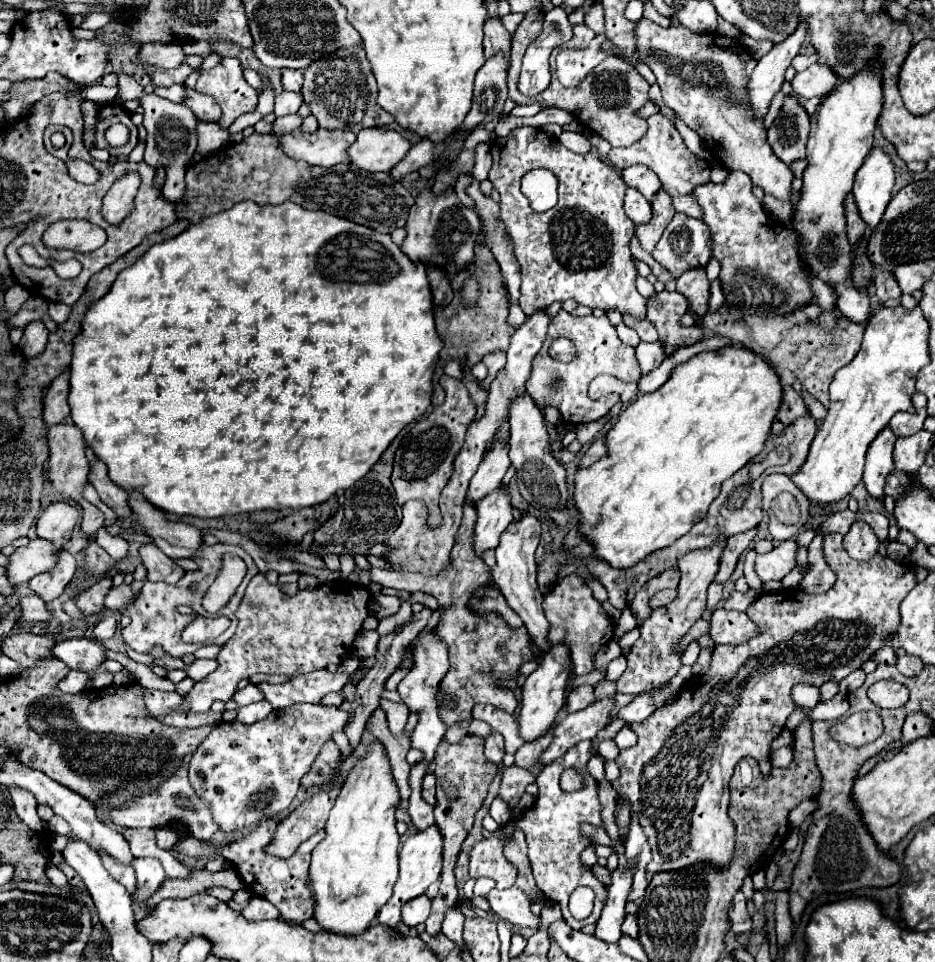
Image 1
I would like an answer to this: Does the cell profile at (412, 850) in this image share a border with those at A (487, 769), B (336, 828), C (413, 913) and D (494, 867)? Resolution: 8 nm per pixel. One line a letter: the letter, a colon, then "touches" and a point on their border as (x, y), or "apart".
A: touches (442, 850)
B: touches (393, 886)
C: touches (408, 901)
D: apart

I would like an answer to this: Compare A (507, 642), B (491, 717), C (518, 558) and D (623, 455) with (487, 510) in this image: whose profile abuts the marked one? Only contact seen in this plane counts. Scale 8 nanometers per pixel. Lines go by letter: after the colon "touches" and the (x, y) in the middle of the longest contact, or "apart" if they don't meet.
A: touches (472, 534)
B: apart
C: touches (502, 534)
D: apart

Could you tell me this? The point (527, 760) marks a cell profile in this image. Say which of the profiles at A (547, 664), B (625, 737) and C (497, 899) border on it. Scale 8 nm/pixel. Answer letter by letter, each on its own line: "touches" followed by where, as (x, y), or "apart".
A: touches (542, 735)
B: apart
C: apart

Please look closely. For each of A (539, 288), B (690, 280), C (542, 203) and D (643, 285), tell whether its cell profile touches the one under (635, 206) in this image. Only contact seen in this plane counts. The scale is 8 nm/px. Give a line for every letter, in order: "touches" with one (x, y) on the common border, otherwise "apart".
A: touches (625, 212)
B: apart
C: apart
D: apart

